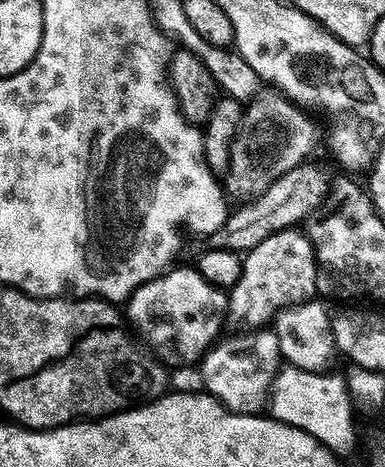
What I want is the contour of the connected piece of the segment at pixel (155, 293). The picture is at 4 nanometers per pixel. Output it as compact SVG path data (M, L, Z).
M195 267L175 268L147 280L136 289L126 301L126 316L134 328L136 323L137 333L148 335L147 343L165 365L195 365L221 335L220 323L226 320L228 297L225 289L206 282Z

